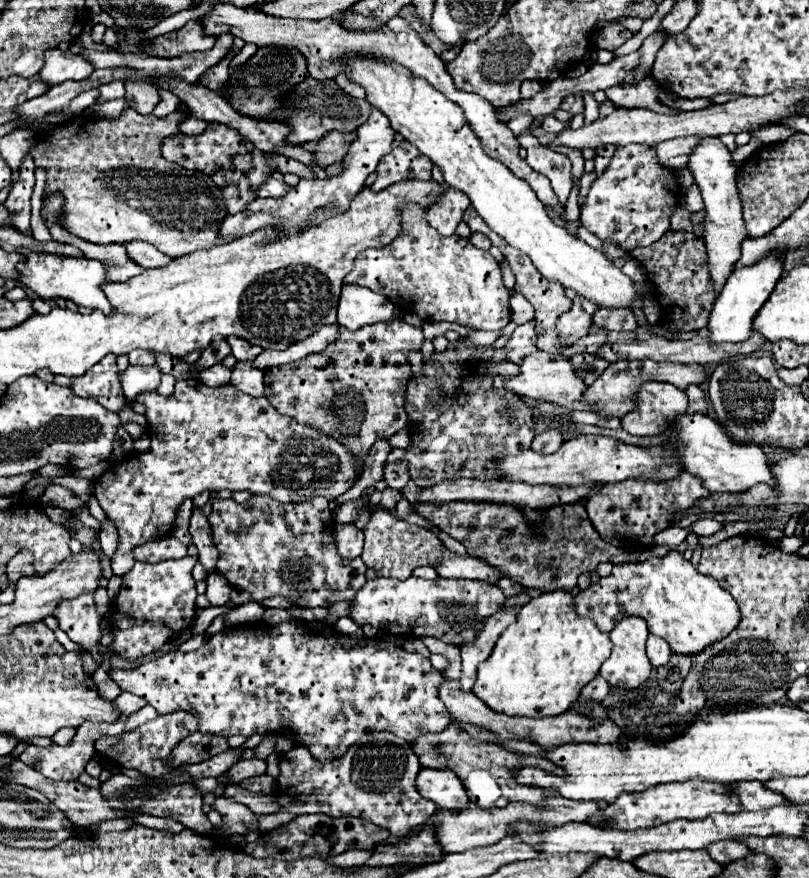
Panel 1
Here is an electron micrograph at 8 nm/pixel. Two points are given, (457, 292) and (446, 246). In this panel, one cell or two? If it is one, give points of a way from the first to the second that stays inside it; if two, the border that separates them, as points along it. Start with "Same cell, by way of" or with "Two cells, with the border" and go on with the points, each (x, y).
Same cell, by way of (449, 269)

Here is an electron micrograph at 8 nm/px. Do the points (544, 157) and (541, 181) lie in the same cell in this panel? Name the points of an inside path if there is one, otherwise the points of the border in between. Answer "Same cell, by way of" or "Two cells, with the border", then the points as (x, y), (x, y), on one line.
Two cells, with the border (536, 172), (548, 178), (549, 183), (552, 185), (553, 193), (557, 196), (557, 203), (560, 203), (561, 207), (565, 207)

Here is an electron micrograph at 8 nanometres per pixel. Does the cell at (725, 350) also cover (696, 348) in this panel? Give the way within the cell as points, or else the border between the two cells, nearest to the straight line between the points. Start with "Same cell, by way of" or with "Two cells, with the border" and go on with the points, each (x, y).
Same cell, by way of (710, 356)

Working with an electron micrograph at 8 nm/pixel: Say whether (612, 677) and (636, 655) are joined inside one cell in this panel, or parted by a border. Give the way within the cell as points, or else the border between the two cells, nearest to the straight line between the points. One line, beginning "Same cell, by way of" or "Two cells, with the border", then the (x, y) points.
Same cell, by way of (614, 677), (620, 668)

